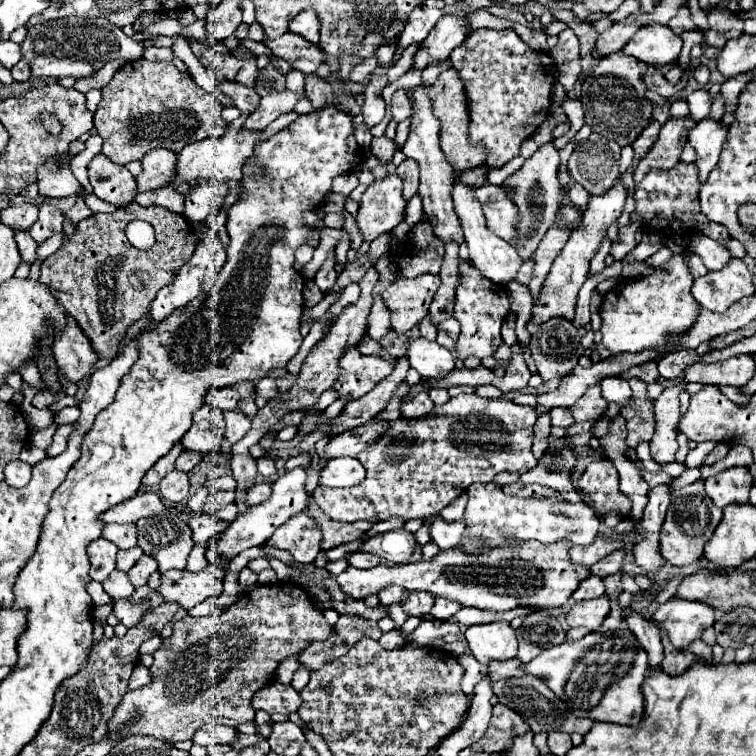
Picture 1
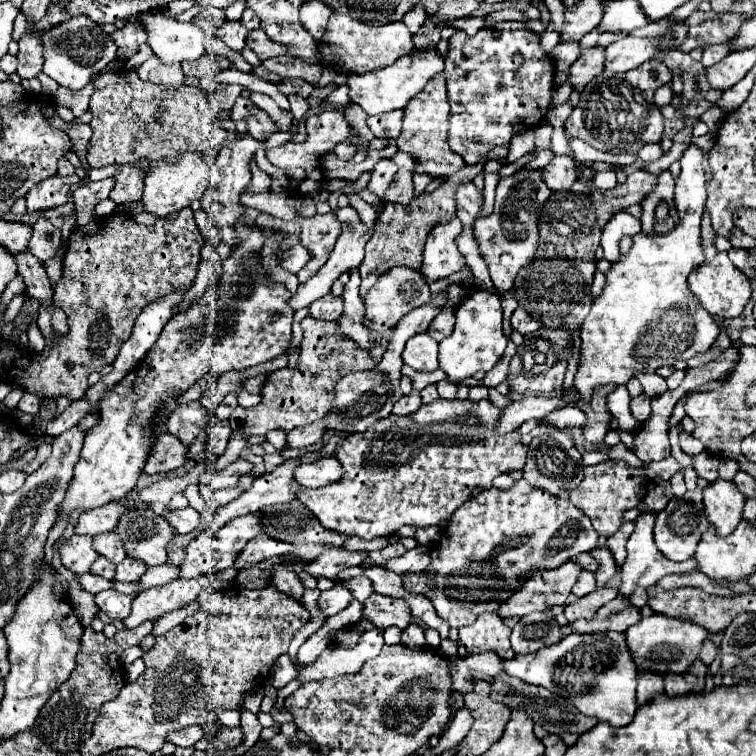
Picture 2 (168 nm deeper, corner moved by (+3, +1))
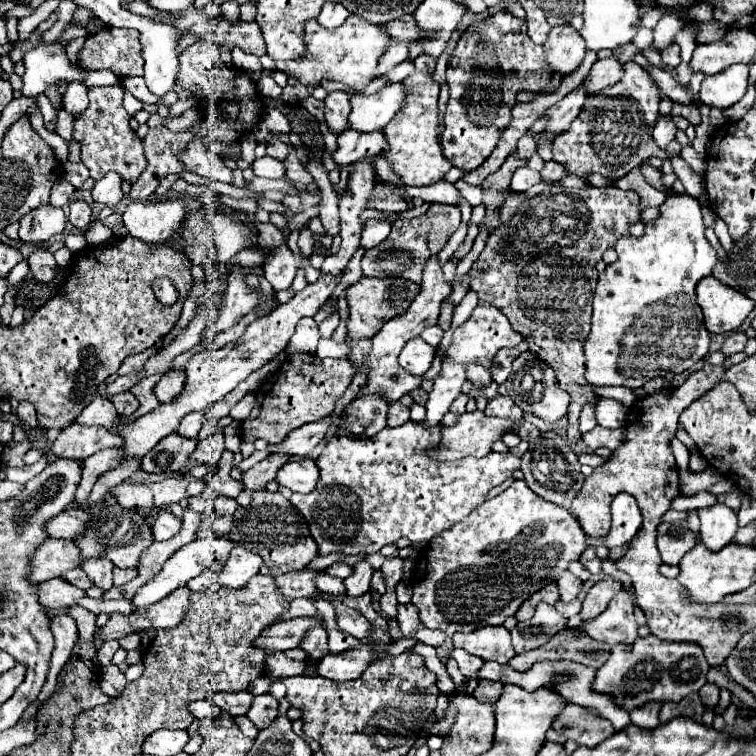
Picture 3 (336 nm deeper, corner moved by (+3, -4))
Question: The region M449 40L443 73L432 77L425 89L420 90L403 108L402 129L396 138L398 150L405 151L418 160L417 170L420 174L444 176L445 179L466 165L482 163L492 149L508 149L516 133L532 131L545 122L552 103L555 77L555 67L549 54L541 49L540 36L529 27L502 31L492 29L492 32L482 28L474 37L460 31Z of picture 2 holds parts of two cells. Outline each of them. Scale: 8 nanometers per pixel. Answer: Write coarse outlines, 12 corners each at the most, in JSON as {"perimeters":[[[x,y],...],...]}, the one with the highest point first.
{"perimeters":[[[529,27],[449,40],[448,143],[467,165],[545,122]],[[444,73],[432,77],[403,111],[399,151],[420,174],[466,167],[448,143]]]}

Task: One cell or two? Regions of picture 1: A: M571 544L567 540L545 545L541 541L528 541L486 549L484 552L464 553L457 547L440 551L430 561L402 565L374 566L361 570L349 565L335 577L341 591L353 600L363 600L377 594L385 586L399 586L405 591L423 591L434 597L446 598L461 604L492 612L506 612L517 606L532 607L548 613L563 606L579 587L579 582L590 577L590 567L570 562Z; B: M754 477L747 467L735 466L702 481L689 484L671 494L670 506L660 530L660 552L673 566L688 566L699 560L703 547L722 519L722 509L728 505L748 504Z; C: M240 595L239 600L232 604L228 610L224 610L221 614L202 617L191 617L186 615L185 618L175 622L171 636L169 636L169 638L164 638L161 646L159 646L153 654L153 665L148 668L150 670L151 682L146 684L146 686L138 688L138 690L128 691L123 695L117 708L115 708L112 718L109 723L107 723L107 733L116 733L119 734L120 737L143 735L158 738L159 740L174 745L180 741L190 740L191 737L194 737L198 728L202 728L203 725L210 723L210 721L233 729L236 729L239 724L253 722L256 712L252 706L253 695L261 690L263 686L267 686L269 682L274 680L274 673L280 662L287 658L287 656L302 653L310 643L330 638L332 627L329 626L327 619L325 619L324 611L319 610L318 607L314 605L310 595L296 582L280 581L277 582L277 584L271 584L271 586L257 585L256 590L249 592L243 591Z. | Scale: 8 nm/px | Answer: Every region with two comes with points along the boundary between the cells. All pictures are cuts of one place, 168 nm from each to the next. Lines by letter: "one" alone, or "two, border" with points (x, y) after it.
A: one
B: two, border (703, 480), (704, 492), (721, 509)
C: one

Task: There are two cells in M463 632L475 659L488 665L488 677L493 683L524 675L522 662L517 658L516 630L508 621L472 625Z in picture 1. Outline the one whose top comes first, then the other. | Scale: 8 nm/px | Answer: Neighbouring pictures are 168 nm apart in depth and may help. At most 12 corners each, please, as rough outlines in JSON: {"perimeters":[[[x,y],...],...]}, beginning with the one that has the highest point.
{"perimeters":[[[506,620],[463,631],[483,665],[517,657]],[[517,657],[488,665],[493,683],[524,675]]]}

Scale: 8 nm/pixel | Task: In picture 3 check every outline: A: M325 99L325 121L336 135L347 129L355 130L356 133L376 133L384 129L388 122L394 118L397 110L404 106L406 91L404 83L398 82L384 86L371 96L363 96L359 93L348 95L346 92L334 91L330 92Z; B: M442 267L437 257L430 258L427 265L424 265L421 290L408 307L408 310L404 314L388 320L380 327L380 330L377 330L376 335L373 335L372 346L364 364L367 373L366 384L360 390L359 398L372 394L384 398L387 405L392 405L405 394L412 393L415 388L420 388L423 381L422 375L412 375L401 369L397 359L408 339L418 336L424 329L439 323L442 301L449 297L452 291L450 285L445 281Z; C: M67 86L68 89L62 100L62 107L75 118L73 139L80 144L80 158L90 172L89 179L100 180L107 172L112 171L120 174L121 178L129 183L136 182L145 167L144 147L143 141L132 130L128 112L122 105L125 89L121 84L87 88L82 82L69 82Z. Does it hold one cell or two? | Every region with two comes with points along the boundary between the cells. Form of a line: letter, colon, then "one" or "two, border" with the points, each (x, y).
A: two, border (351, 95), (351, 107), (347, 115), (348, 128)
B: one
C: two, border (89, 88), (87, 90), (87, 108), (82, 115), (75, 119)

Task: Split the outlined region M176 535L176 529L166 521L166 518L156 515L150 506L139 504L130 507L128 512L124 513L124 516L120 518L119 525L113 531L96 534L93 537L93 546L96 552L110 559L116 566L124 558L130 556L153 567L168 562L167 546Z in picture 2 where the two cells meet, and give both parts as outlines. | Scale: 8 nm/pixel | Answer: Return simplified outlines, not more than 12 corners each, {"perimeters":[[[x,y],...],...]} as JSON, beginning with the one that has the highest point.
{"perimeters":[[[150,506],[130,507],[113,530],[127,556],[168,562],[177,535]],[[114,530],[96,534],[96,552],[116,566],[127,557],[124,540]]]}

